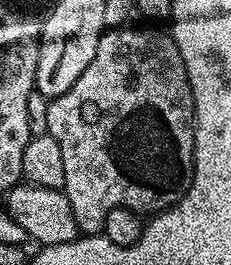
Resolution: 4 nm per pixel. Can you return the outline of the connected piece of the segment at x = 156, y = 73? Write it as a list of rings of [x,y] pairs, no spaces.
[[[125,24],[119,29],[105,29],[104,35],[98,40],[98,52],[94,52],[94,60],[86,64],[86,72],[74,80],[70,92],[62,92],[62,96],[51,99],[46,112],[47,134],[58,140],[58,149],[62,152],[62,164],[66,171],[64,181],[64,195],[70,200],[70,208],[74,208],[74,220],[78,224],[80,234],[96,236],[103,231],[106,216],[114,208],[130,208],[135,214],[141,216],[155,216],[162,210],[168,209],[190,188],[194,176],[196,163],[196,105],[192,99],[192,89],[188,83],[186,64],[178,52],[178,44],[171,33],[160,30],[147,30],[144,26]]]

